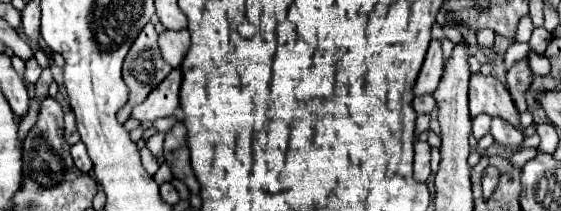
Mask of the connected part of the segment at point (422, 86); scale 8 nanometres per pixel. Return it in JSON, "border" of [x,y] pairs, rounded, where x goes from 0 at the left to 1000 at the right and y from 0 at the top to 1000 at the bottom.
{"border":[[[772,190],[765,209],[754,322],[750,322],[743,398],[740,398],[740,455],[775,436],[775,417],[783,398],[783,370],[790,351],[790,294],[793,294],[793,275],[790,275],[790,246],[786,246],[786,199]]]}

